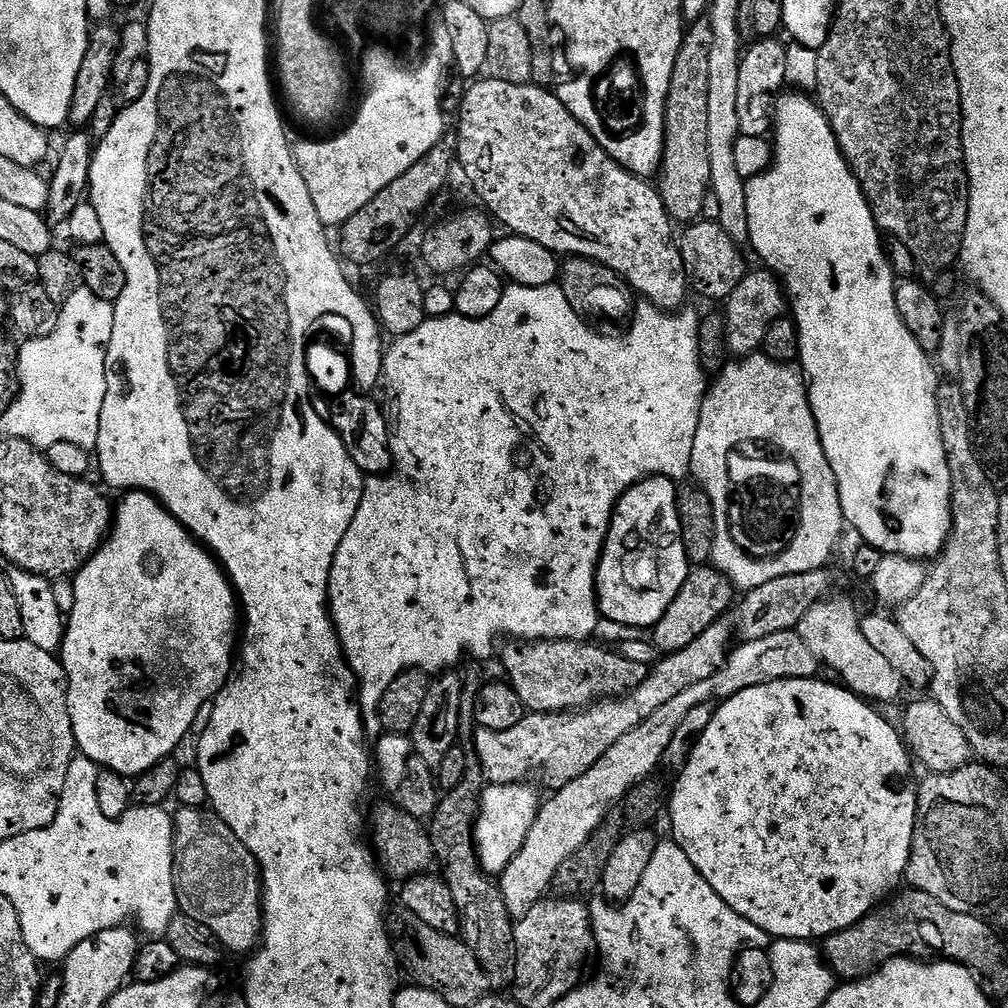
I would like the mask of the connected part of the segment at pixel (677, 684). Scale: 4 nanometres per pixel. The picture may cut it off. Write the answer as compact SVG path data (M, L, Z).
M728 618L715 620L690 646L667 653L636 687L622 696L598 700L583 710L570 712L528 712L510 730L476 729L475 755L484 767L488 784L545 784L548 790L565 788L574 778L582 778L622 734L630 734L634 726L646 722L654 710L666 706L670 698L682 694L690 686L702 682L722 670L732 640L732 624Z

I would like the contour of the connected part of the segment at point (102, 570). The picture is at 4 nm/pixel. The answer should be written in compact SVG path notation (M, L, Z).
M128 490L114 508L112 527L98 551L75 573L74 610L67 613L62 645L62 663L68 679L68 709L77 749L91 763L101 769L117 772L120 776L135 778L160 760L167 760L184 740L184 735L196 724L196 719L205 711L209 702L228 683L234 672L234 653L238 648L238 597L232 583L224 575L219 560L188 531L178 518L174 518L163 504L148 492Z

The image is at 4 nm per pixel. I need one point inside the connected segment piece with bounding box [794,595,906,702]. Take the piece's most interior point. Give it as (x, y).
(831, 629)

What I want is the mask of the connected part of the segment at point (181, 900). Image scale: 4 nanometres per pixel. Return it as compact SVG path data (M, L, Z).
M181 807L175 813L172 849L172 873L179 911L210 926L225 949L233 948L236 952L244 952L243 954L251 953L259 945L264 926L262 873L254 854L246 848L238 834L234 834L234 830L230 830L230 826L226 826L226 822L222 822L222 818L207 807Z

